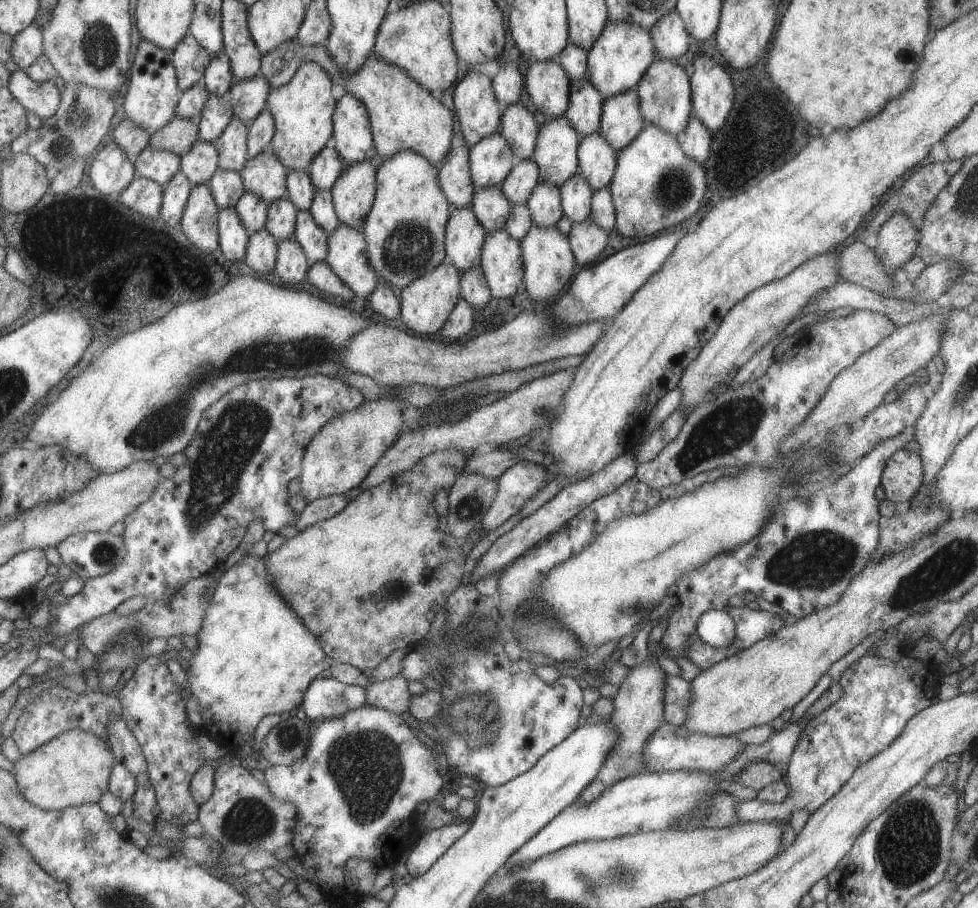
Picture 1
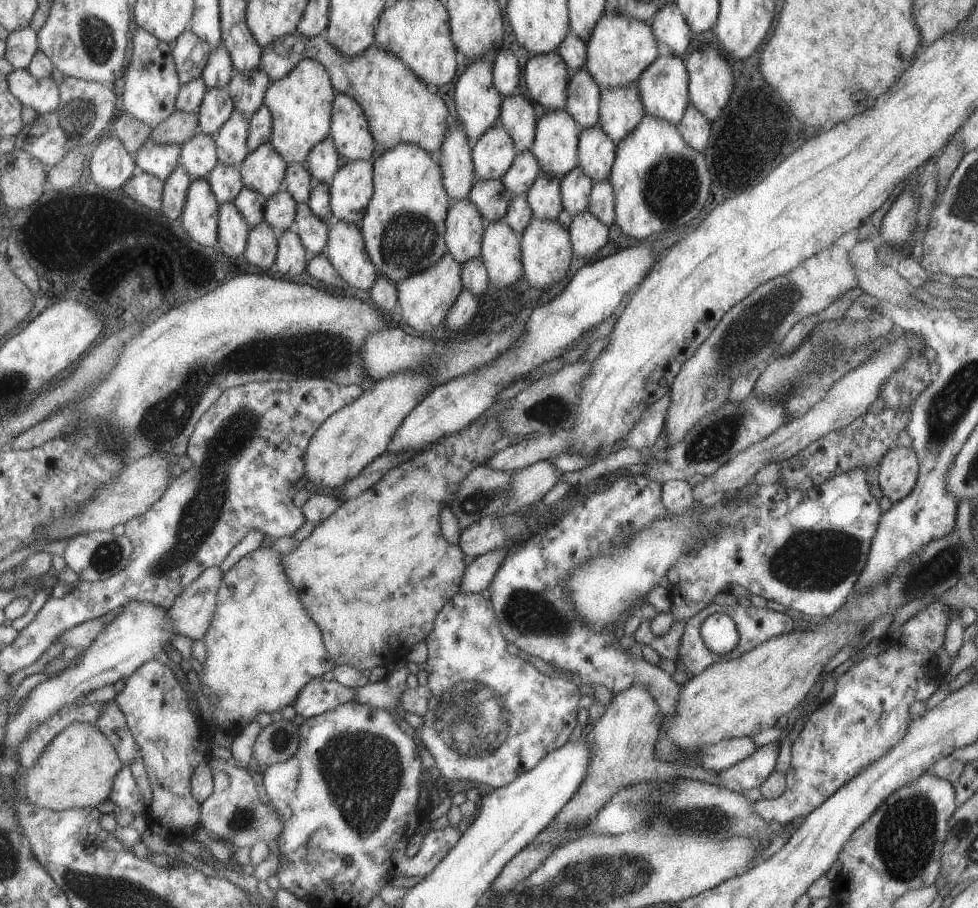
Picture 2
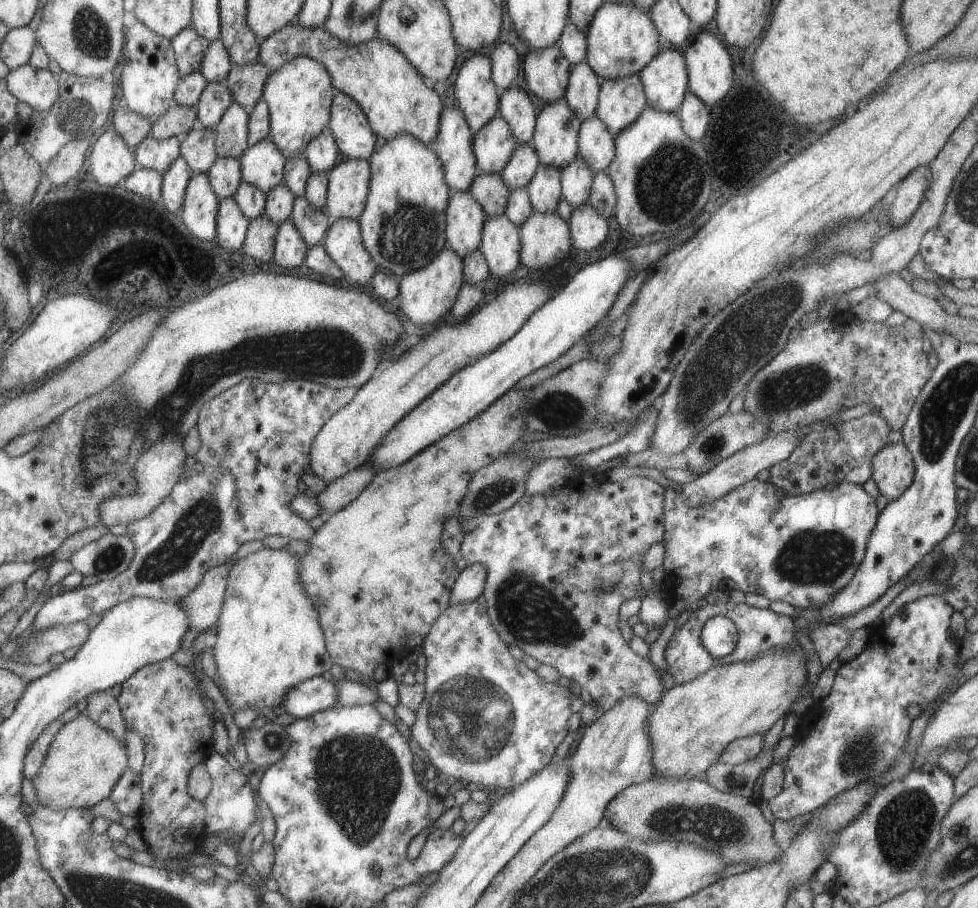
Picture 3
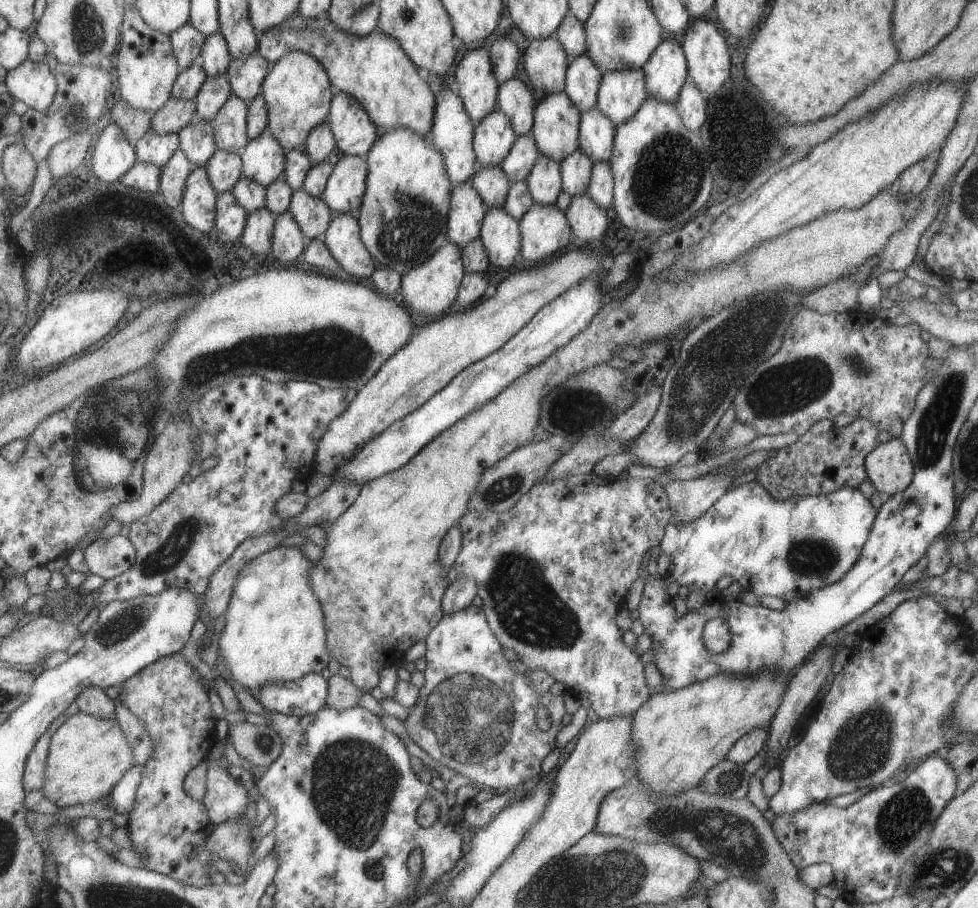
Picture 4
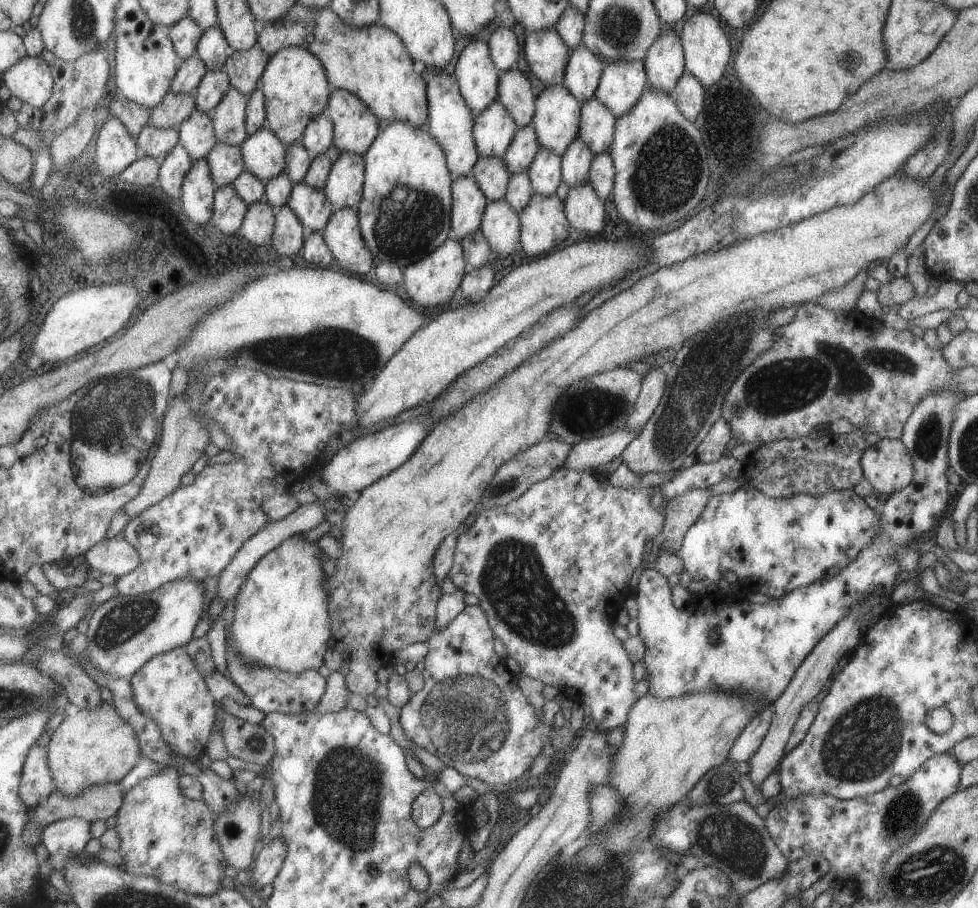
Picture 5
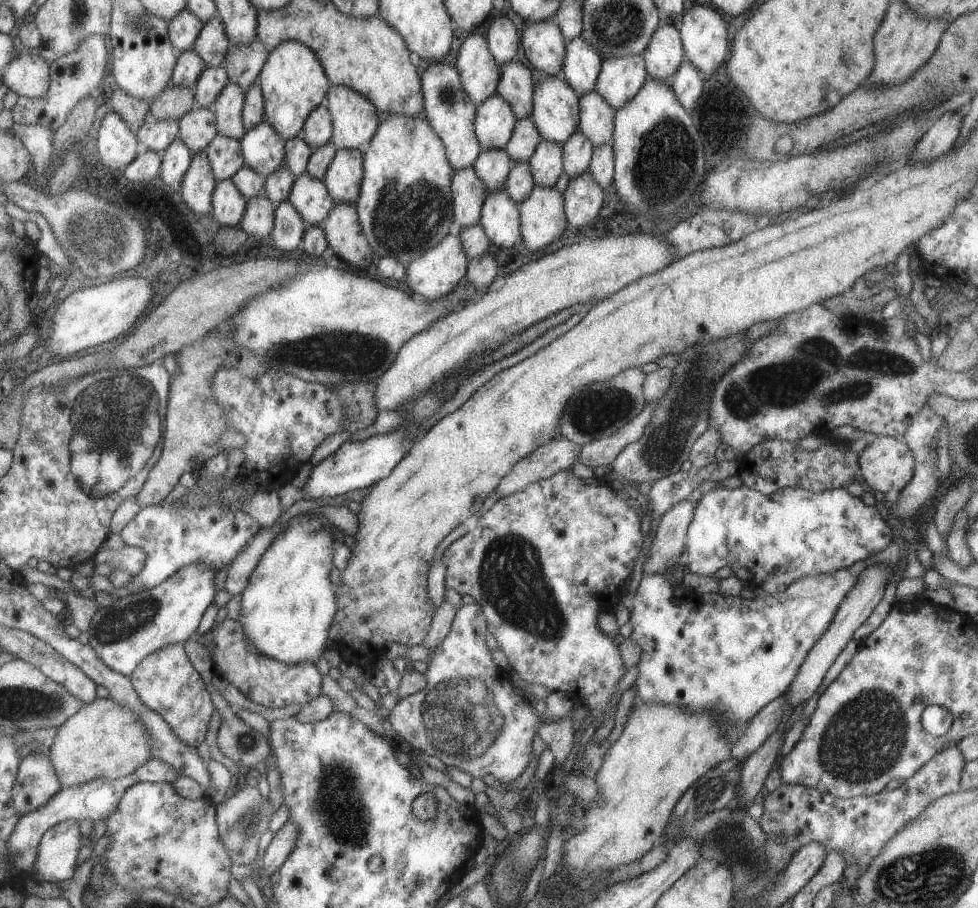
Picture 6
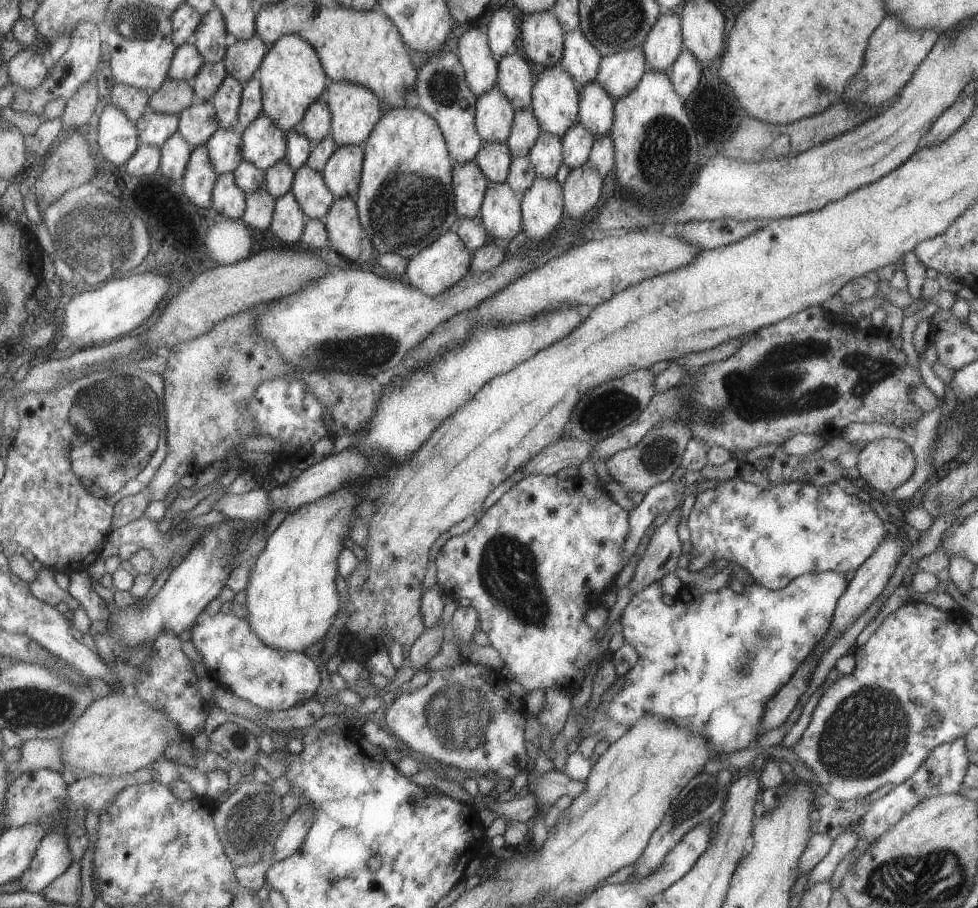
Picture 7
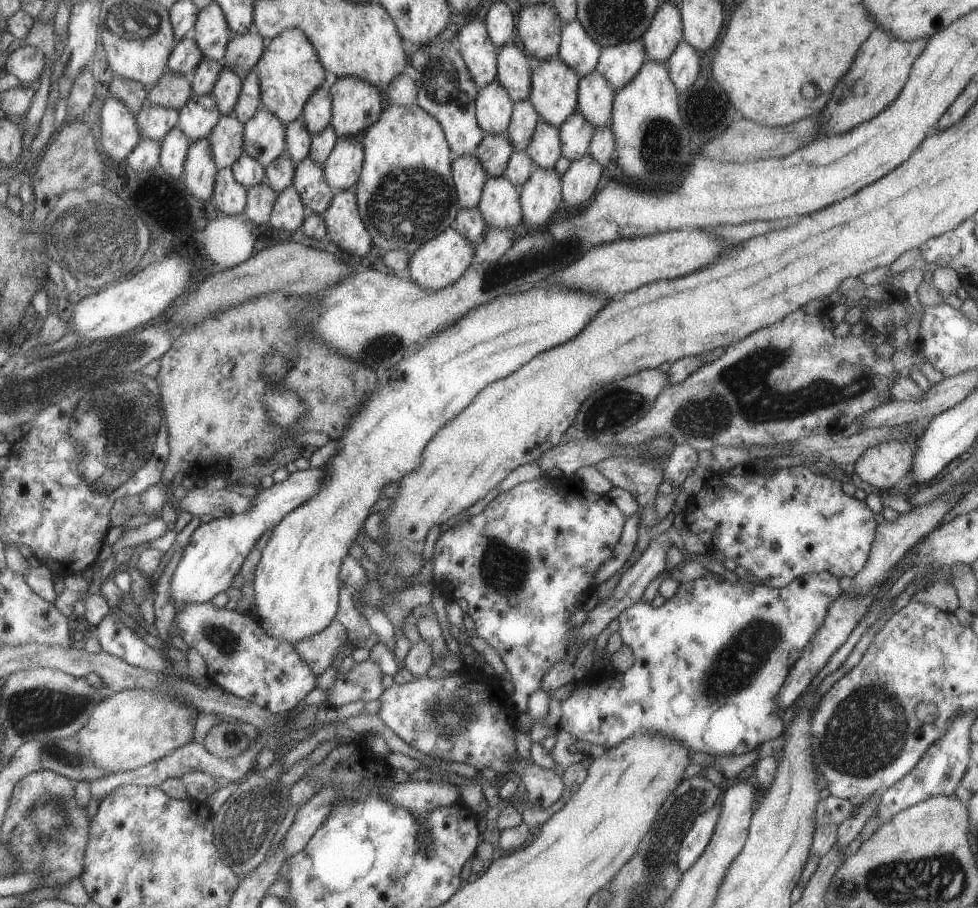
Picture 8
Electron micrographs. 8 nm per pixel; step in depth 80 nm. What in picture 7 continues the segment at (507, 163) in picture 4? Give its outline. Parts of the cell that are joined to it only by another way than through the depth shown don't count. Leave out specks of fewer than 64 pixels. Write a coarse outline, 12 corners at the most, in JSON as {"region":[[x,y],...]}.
{"region":[[531,105],[514,110],[504,140],[512,157],[528,154],[540,128]]}

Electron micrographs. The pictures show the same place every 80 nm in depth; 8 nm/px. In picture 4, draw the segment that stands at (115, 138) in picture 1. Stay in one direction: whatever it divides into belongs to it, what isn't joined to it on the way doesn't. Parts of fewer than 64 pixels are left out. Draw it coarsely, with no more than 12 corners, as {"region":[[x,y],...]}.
{"region":[[117,99],[110,120],[132,147],[150,129],[150,114]]}

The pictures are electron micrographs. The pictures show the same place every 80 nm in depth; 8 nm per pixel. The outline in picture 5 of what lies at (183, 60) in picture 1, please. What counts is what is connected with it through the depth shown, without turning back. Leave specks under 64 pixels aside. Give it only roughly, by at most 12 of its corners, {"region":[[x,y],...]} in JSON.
{"region":[[188,14],[167,29],[181,60],[196,54],[204,30]]}

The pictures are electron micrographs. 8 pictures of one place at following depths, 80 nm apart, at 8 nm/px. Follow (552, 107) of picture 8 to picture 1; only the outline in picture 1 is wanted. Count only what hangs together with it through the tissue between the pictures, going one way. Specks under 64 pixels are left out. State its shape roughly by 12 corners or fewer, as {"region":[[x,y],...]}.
{"region":[[564,114],[544,120],[532,152],[541,181],[578,172],[580,139]]}

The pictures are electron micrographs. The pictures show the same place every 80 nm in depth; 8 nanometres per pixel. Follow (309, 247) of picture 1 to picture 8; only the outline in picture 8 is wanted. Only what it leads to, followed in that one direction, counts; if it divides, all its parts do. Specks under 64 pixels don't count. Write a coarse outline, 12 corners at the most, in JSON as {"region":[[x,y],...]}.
{"region":[[308,156],[292,185],[307,212],[321,215],[334,191]]}

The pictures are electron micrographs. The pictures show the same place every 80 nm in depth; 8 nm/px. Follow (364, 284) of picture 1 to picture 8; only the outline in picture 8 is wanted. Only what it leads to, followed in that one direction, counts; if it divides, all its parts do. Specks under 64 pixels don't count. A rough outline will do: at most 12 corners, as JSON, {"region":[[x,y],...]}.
{"region":[[352,189],[336,191],[320,217],[341,250],[365,256],[370,234]]}

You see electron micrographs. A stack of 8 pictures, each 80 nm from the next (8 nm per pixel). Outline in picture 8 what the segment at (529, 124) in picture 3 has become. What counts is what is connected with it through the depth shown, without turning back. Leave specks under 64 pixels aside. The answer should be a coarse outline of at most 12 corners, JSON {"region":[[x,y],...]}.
{"region":[[512,42],[497,48],[496,79],[513,103],[531,92],[527,58]]}

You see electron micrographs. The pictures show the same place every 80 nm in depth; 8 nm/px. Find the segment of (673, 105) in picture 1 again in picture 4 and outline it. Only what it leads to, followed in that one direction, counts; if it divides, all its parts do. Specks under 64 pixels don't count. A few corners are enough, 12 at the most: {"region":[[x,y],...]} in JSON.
{"region":[[660,40],[643,63],[645,88],[674,104],[688,77],[679,40]]}

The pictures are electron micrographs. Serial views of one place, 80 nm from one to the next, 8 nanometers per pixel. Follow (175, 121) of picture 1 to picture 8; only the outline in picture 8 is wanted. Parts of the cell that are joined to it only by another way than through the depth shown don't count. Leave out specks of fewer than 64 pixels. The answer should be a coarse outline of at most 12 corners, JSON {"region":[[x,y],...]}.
{"region":[[168,68],[146,91],[154,105],[179,110],[190,77]]}

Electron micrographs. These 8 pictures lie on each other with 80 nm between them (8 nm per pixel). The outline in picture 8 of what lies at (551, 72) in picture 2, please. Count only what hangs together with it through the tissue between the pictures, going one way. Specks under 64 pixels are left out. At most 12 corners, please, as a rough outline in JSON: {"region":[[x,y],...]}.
{"region":[[548,1],[521,6],[516,33],[537,60],[558,54],[562,20]]}

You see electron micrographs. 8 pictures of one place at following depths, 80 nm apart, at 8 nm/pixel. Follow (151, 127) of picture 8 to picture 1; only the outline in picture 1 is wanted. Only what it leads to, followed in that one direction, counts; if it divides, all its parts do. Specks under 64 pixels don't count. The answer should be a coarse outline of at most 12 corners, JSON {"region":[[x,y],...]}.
{"region":[[153,150],[139,152],[136,176],[162,187],[180,170],[180,156]]}

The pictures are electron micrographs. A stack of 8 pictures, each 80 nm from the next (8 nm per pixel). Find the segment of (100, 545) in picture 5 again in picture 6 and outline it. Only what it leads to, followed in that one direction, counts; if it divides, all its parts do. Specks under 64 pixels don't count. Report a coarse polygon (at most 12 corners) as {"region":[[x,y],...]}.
{"region":[[124,545],[119,552],[101,546],[93,564],[137,574],[146,554],[139,547]]}

